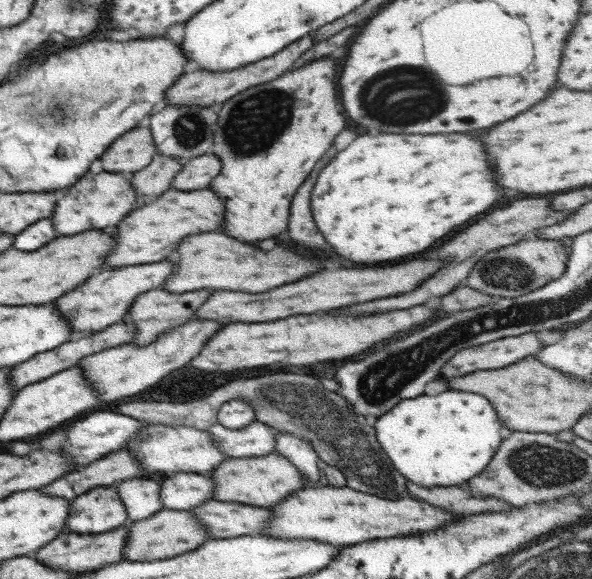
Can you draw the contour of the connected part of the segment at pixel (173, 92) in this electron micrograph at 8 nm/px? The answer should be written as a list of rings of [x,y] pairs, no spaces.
[[[302,37],[300,41],[288,45],[286,49],[282,49],[280,53],[264,59],[264,61],[258,61],[258,63],[252,63],[252,65],[244,65],[240,69],[232,69],[232,71],[204,71],[204,69],[196,70],[193,73],[182,74],[181,77],[172,84],[172,87],[166,91],[166,102],[162,105],[198,105],[198,107],[210,107],[210,105],[223,104],[242,93],[244,90],[250,89],[255,85],[269,83],[275,81],[278,77],[282,76],[282,73],[286,73],[292,63],[312,47],[312,39],[310,37]]]

